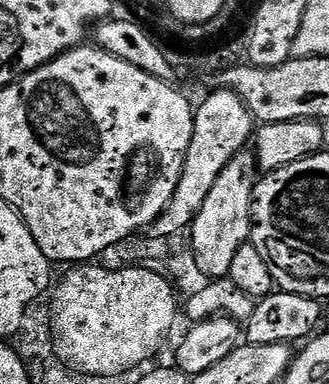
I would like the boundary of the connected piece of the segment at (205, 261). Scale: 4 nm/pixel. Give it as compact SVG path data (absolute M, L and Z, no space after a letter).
M254 151L238 152L225 166L225 170L213 182L213 190L209 190L209 198L205 198L205 206L201 206L201 214L197 214L195 223L189 229L191 236L190 251L195 253L197 266L209 278L227 278L231 275L233 257L243 244L248 243L251 235L251 198L255 194L257 183L257 161Z

